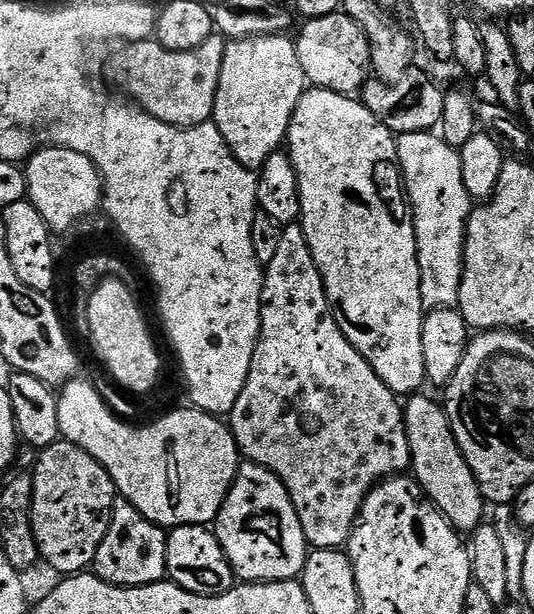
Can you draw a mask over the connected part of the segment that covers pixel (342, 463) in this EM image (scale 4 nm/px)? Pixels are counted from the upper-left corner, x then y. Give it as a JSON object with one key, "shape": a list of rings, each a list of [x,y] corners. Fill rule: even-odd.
{"shape":[[[285,225],[281,227],[279,237],[279,249],[275,257],[264,264],[263,278],[261,281],[261,331],[257,334],[257,344],[251,357],[251,369],[247,373],[247,381],[243,385],[243,393],[239,393],[239,401],[235,401],[233,410],[227,416],[227,426],[232,431],[237,449],[248,462],[258,463],[260,467],[266,467],[287,489],[291,501],[295,505],[295,513],[303,525],[305,540],[313,549],[341,549],[349,542],[349,534],[357,523],[357,516],[361,514],[361,506],[370,491],[379,483],[394,478],[398,473],[410,470],[413,458],[405,432],[405,416],[402,404],[398,396],[394,395],[383,381],[371,369],[371,365],[357,352],[347,341],[347,337],[339,329],[339,325],[333,316],[333,310],[329,308],[329,302],[325,296],[325,286],[321,280],[319,269],[311,257],[311,249],[307,245],[307,237],[299,225]]]}

